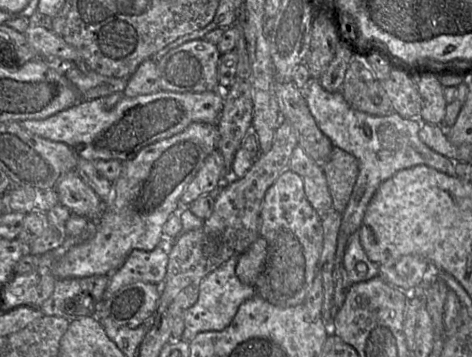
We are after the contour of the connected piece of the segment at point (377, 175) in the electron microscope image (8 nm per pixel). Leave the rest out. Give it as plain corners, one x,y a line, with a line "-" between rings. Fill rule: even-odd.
311,80
310,83
307,85
307,87
303,90
304,91
304,95
305,95
305,99
306,99
306,103
307,106
310,110
311,115
313,116
317,126
319,127
319,129
321,130
321,132
327,136
329,138
329,140
331,141
331,143
333,144
333,147
338,147
339,149
353,155
357,161
358,161
358,176
357,179
355,181
355,184
353,186
352,189
352,193
350,195
347,207
345,209
345,211
342,214
341,217
341,224
340,224
340,229
339,229
339,233
338,233
338,238
337,238
337,247
336,247
336,253
335,253
335,258
334,258
334,269
333,269
333,279
334,279
334,273
337,269
338,265
342,264
342,270
341,270
341,274
342,274
342,279
344,282
344,287
346,288
346,290
348,290
348,288
355,283
359,283
359,282
364,282
364,281
368,281
374,277
376,277
378,275
378,264
375,264
373,262
371,262
369,260
369,258
367,257
367,255
365,254
362,245
360,243
360,236
359,236
359,229
361,227
362,224
362,220
364,217
364,214
366,212
366,209
369,205
369,202
371,201
372,197
374,196
375,192
377,191
378,187
381,185
381,183
383,183
384,181
386,181
387,179
391,178
394,174
396,174
398,171
403,170
403,169
407,169
407,168
411,168
414,166
419,166
419,165
424,165
424,166
428,166
431,167
441,173
444,173
446,175
449,176
456,176
456,172
455,172
455,162
452,161
451,159
440,155
438,153
436,153
435,151
433,151
432,149
430,149
426,144
424,144
420,138
419,138
419,131
422,125
422,122
418,119
418,118
404,118
402,116
400,116
399,114
392,112
389,115
386,116
375,116
375,115
370,115
368,113
353,109
344,99
341,91
339,92
328,92
326,91
319,80
-
357,263
364,263
367,266
367,272
366,274
359,274
356,272
355,266
357,265

